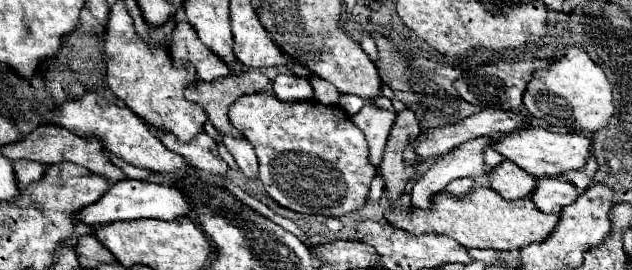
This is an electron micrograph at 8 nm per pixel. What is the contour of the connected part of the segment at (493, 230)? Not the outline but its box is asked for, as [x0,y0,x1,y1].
[386,188,560,250]

